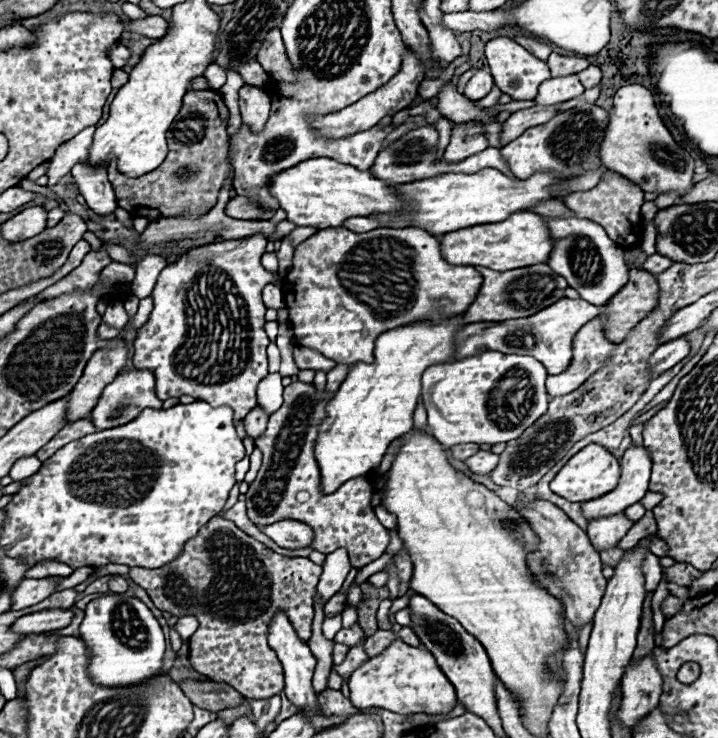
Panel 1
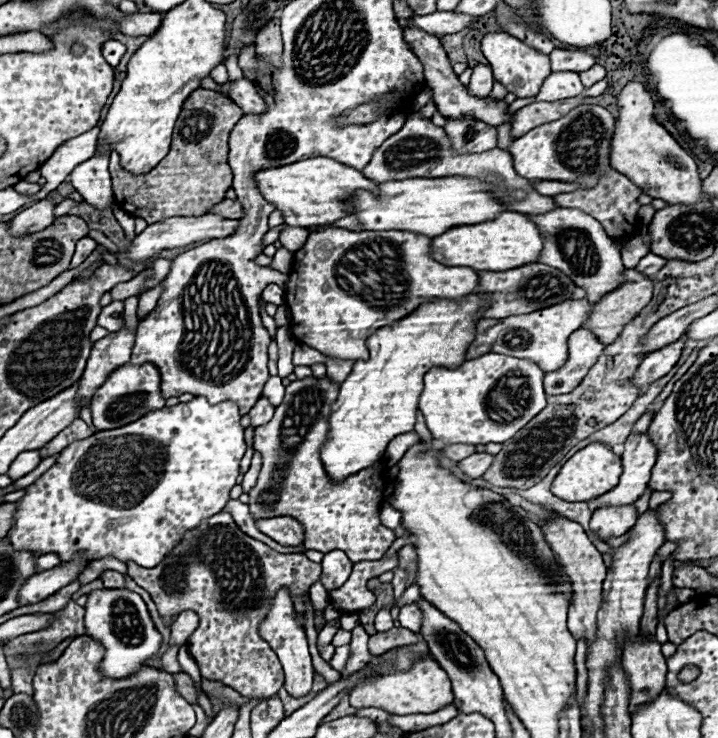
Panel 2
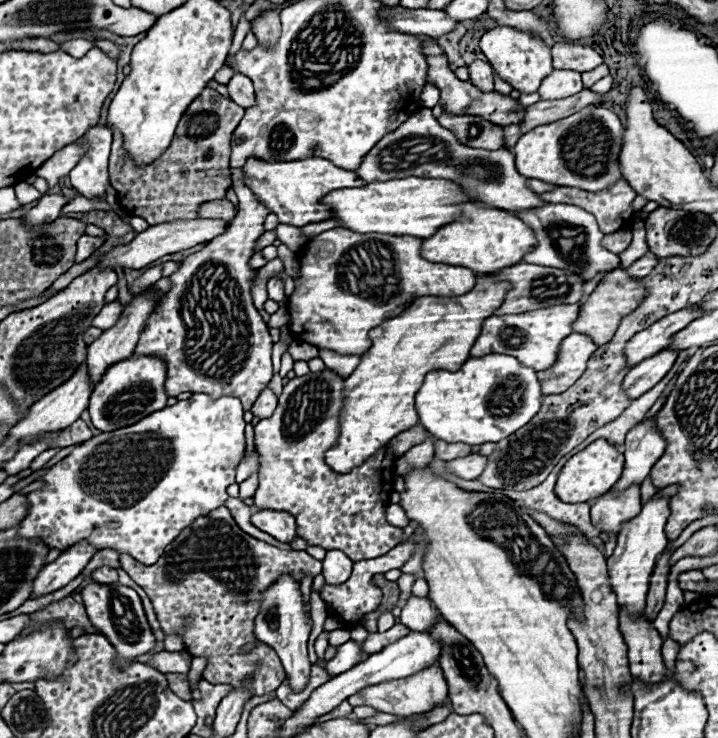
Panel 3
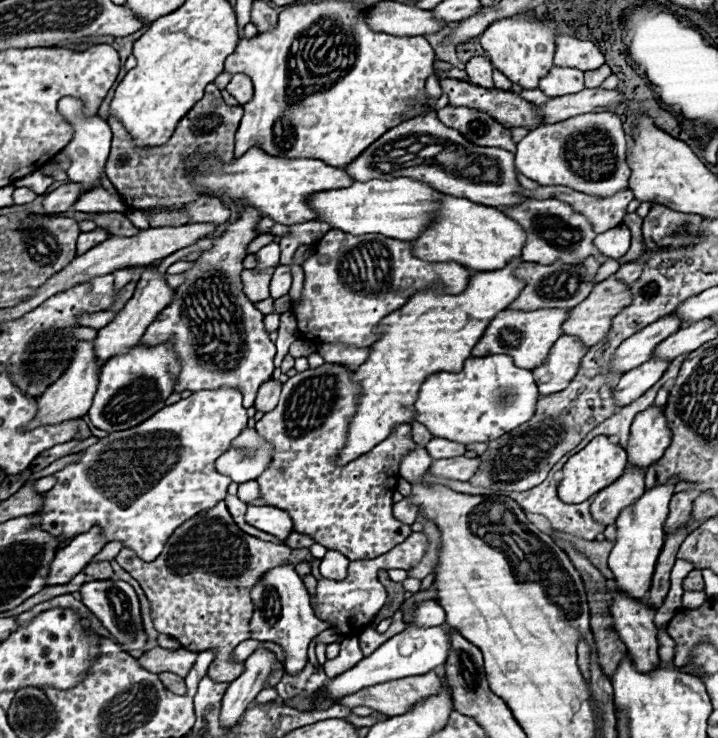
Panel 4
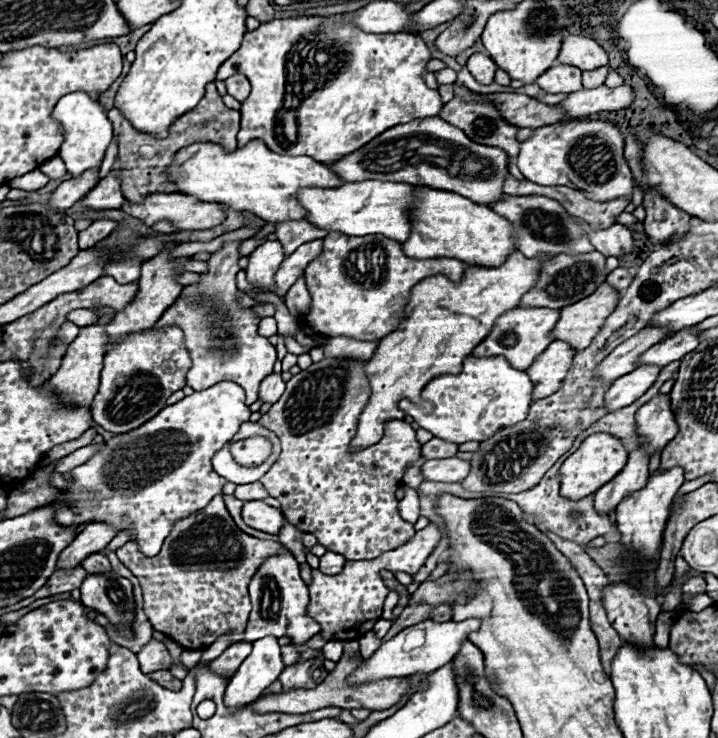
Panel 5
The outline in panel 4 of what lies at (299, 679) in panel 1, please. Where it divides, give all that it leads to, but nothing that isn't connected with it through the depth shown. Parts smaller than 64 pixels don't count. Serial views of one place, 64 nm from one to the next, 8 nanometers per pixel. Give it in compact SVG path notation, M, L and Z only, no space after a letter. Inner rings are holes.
M280 564L262 574L258 584L252 588L252 602L254 602L254 614L250 620L250 638L258 642L274 642L280 644L286 652L286 672L298 674L306 662L308 662L308 646L314 636L318 636L322 630L330 628L330 623L324 624L318 620L312 612L308 590L300 576L296 574L292 564Z

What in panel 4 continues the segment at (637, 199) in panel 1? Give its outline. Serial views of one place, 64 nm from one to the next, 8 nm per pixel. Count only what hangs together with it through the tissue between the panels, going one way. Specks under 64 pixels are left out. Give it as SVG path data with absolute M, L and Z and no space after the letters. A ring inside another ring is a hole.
M538 186L534 190L524 188L522 194L526 198L558 198L570 204L574 212L582 212L582 216L590 220L596 234L606 232L614 226L620 226L626 214L628 202L634 200L634 194L630 190L622 190L608 198L596 198L596 196L586 196L567 186Z

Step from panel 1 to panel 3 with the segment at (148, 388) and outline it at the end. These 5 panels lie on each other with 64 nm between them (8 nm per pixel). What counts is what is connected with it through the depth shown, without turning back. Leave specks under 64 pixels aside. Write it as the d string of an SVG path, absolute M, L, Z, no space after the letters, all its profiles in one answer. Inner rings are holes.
M130 356L126 360L114 362L102 376L102 380L96 384L88 412L92 416L92 424L102 432L114 432L118 428L126 428L130 424L136 424L138 420L146 418L148 414L166 408L166 372L168 364L166 360L158 356Z

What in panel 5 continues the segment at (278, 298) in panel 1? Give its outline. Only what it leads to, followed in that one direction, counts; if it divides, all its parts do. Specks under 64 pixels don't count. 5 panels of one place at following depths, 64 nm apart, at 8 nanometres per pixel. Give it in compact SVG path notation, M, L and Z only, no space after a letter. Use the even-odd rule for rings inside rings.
M310 240L302 246L298 246L278 268L276 272L276 294L282 296L288 292L288 288L298 280L298 276L306 270L306 264L314 260L314 256L322 254L322 240Z

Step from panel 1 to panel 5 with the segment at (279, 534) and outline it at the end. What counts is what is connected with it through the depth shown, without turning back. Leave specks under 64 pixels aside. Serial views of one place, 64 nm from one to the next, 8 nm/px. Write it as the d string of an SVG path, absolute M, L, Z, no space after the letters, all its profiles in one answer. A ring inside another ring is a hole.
M248 500L248 502L244 502L242 518L246 520L246 524L250 524L252 528L258 528L260 532L266 532L266 534L278 534L278 530L284 524L282 512L272 508L264 500Z

